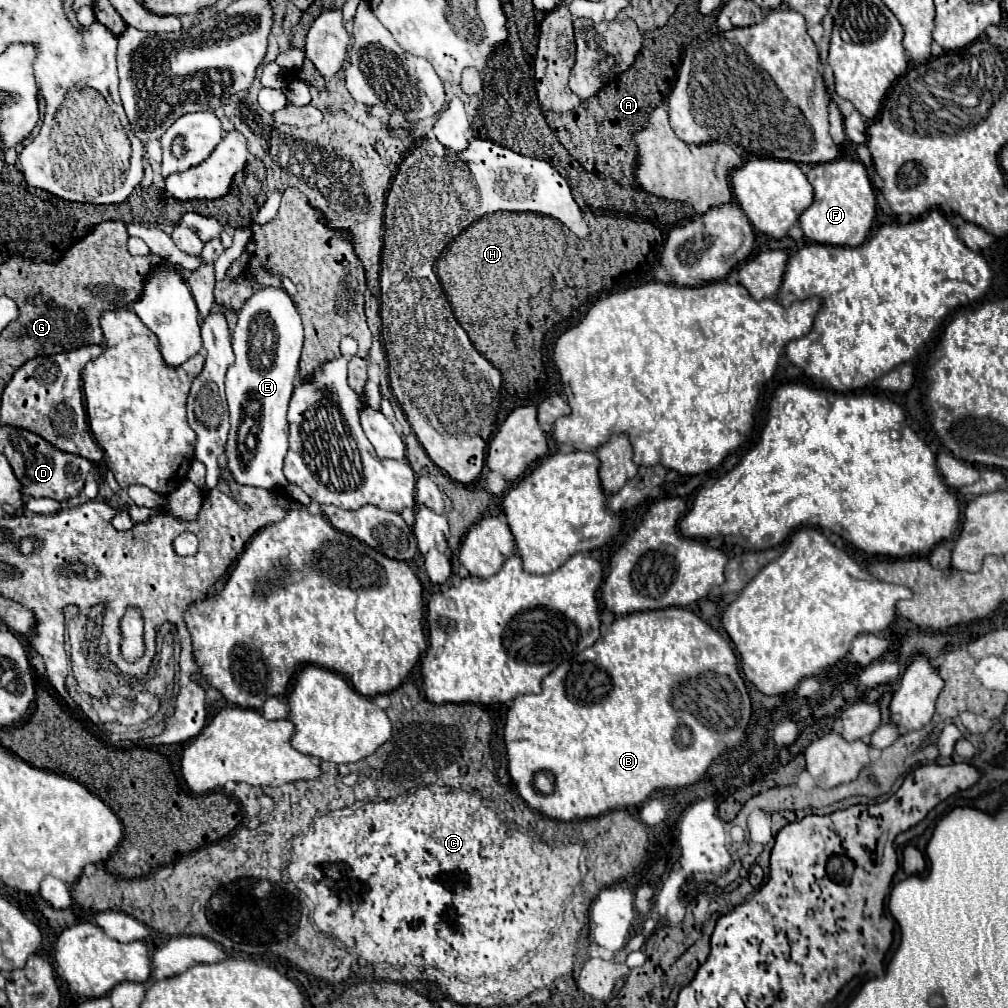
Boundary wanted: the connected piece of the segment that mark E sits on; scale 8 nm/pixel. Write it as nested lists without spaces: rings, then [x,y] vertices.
[[[267,287],[261,289],[259,293],[253,293],[239,311],[239,321],[233,333],[235,363],[233,367],[229,367],[225,377],[225,393],[231,421],[229,439],[225,445],[227,471],[239,485],[263,487],[269,491],[287,487],[287,479],[283,477],[281,471],[283,457],[287,453],[287,405],[297,381],[301,347],[303,347],[303,325],[289,295],[277,287]]]

